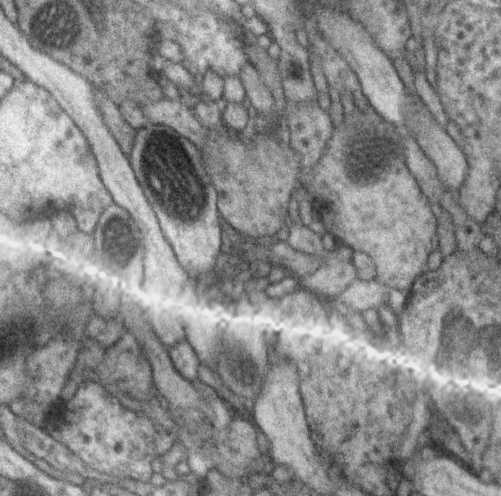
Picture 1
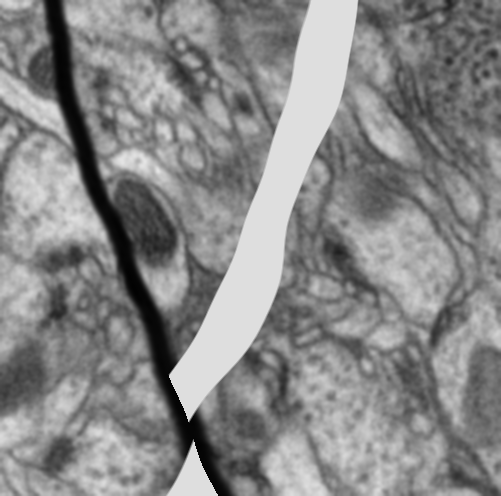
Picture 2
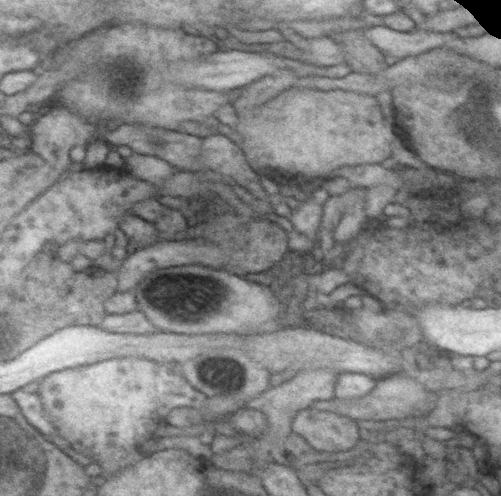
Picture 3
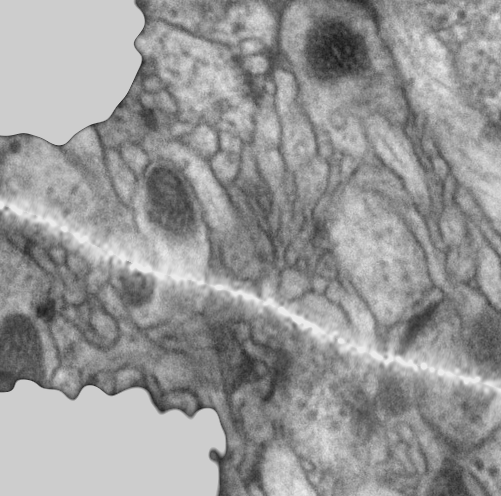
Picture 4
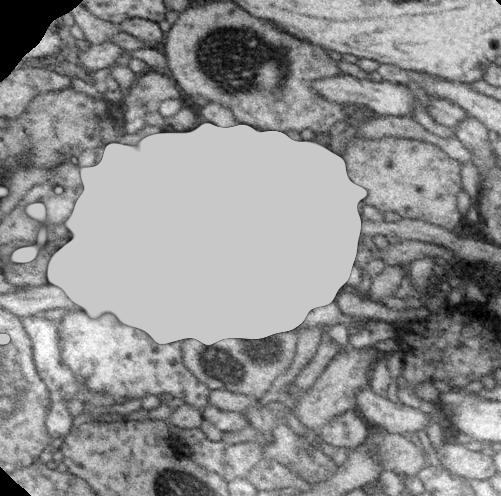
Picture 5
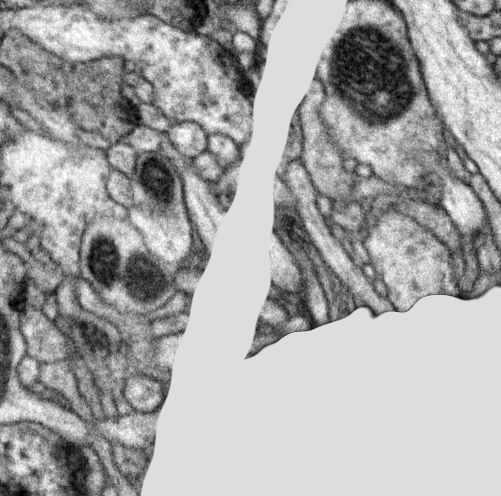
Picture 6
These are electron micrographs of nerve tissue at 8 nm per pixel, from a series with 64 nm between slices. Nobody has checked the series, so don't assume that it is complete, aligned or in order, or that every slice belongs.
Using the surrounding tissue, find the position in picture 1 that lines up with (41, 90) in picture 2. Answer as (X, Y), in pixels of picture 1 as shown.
(39, 44)

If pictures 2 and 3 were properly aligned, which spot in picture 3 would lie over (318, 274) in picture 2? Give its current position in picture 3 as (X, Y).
(294, 210)

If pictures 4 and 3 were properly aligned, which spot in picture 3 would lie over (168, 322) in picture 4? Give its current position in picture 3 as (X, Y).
(272, 361)

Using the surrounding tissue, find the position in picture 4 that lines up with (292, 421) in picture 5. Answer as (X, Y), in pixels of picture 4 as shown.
(148, 365)

